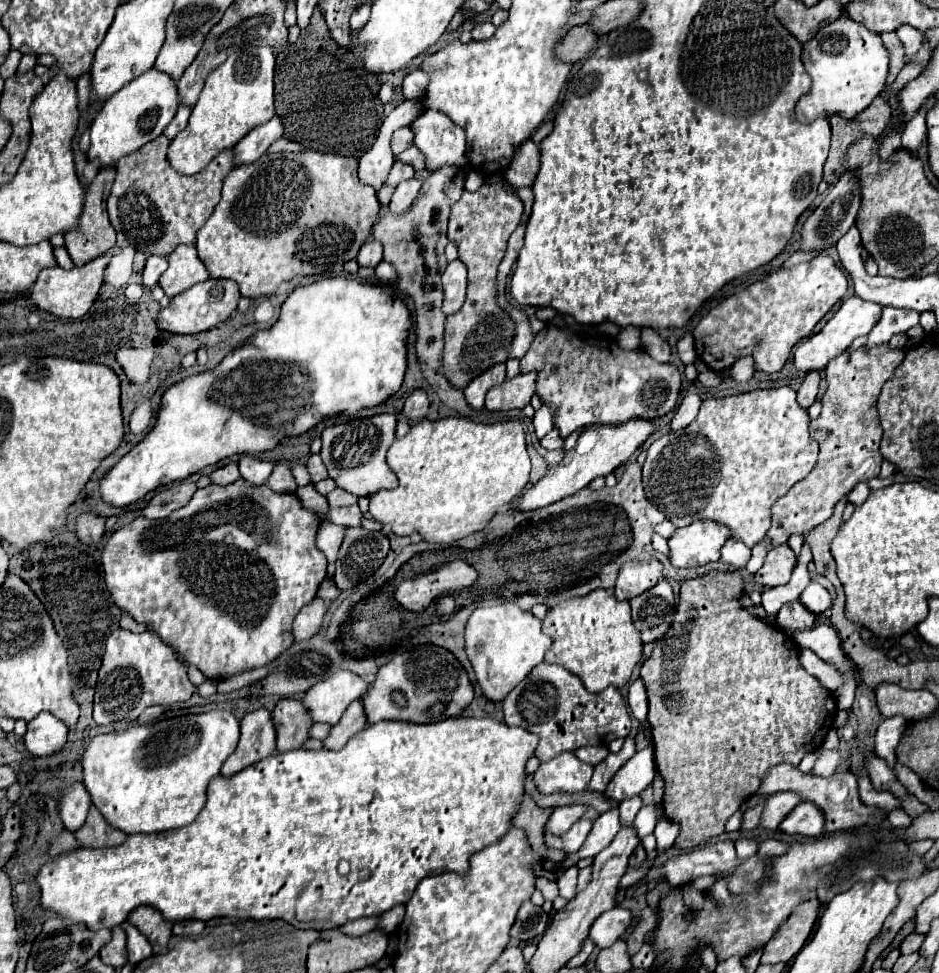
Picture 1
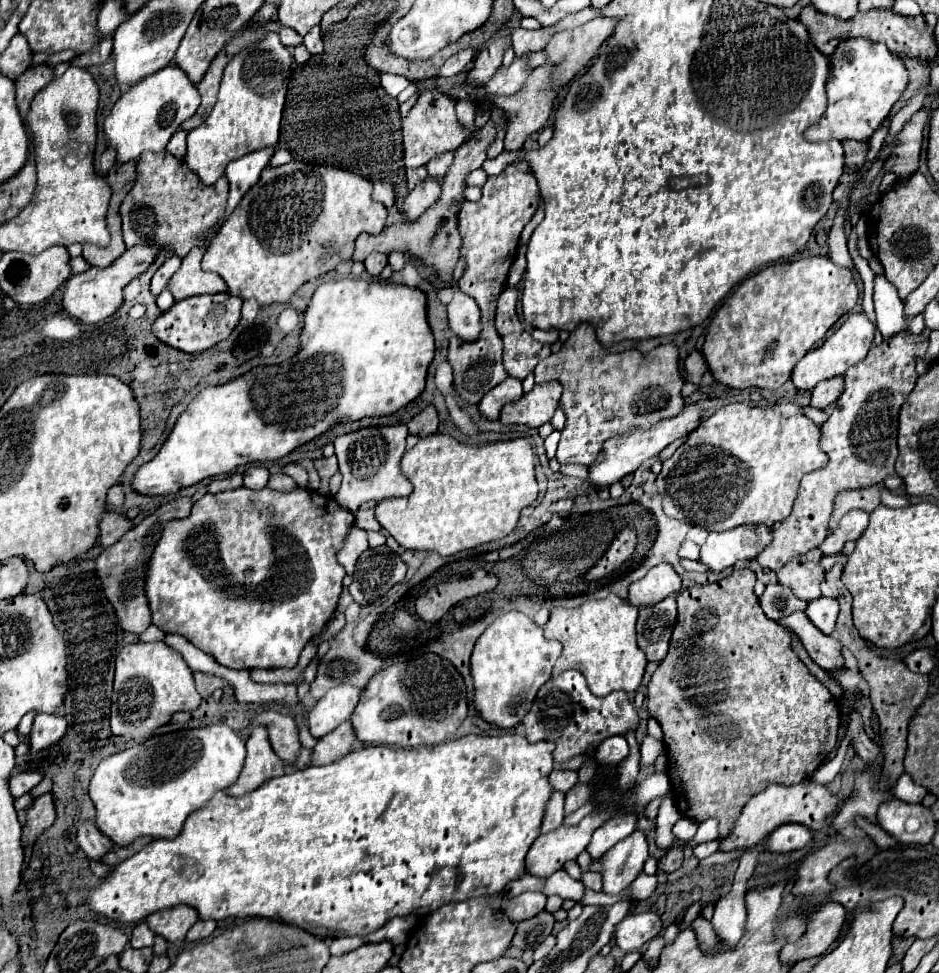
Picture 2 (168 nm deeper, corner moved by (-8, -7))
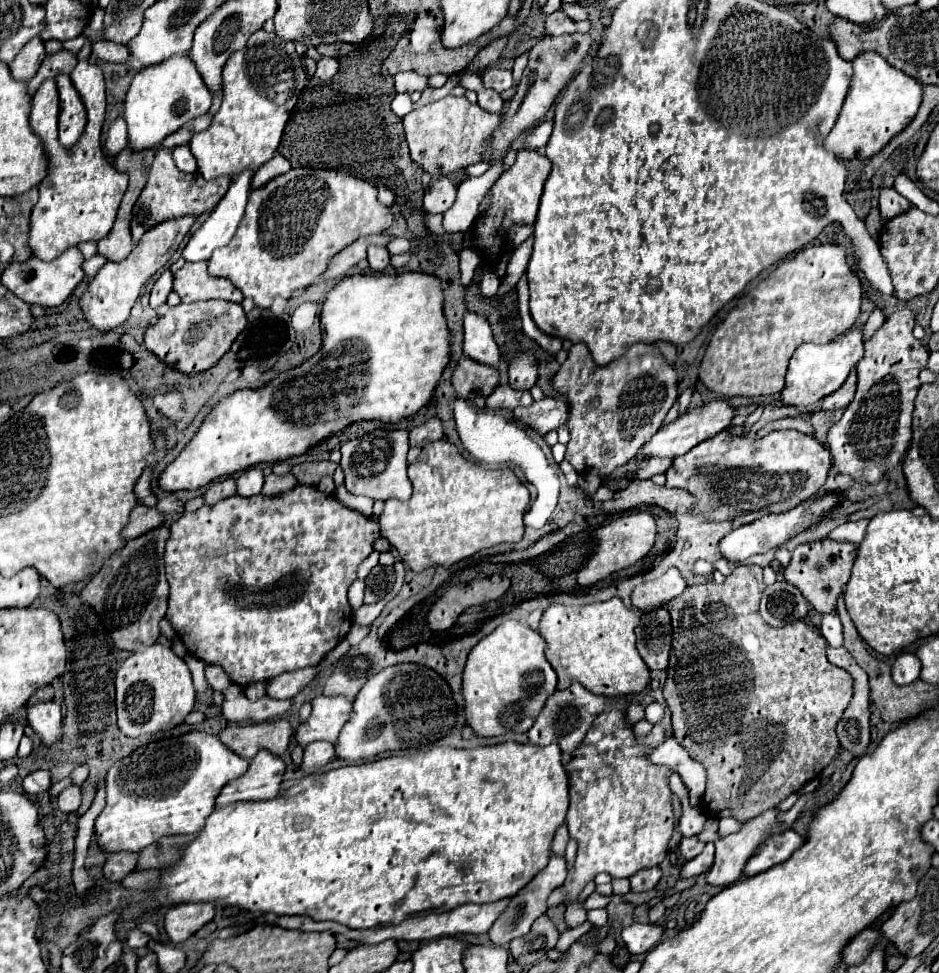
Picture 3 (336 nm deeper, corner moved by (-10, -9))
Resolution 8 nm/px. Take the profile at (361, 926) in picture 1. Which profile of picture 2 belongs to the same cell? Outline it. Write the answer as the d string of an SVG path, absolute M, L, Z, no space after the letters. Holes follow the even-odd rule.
M339 936L331 942L331 956L341 956L345 952L351 952L353 948L359 948L363 940L359 936Z

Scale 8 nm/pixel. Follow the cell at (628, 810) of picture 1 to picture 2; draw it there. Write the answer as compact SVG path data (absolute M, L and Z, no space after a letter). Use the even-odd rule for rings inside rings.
M641 830L623 838L599 862L603 864L603 892L619 894L631 886L631 882L643 872L643 864L649 858L647 840Z

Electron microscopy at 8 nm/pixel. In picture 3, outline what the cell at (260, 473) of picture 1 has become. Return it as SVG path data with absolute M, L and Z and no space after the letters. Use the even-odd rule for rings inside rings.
M249 468L237 478L237 494L239 496L257 496L263 488L263 472L259 468Z

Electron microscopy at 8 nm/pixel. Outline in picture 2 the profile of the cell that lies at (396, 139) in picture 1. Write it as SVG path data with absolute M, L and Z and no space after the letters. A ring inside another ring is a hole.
M425 90L417 100L417 104L403 118L403 146L405 146L403 160L407 168L425 166L429 160L433 160L433 156L455 152L463 142L465 142L465 128L457 124L455 100L437 90Z

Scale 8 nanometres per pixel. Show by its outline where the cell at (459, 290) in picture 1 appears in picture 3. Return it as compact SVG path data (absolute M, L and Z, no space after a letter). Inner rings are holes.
M465 312L463 314L463 352L471 360L479 360L483 364L495 366L499 364L499 346L493 340L489 322L483 314L477 312Z

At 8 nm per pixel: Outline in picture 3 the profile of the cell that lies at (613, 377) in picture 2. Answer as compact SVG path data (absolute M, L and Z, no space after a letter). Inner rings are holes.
M573 344L567 360L551 380L551 386L569 400L567 428L571 432L571 440L567 442L565 460L571 462L581 476L607 476L617 466L623 466L625 462L635 458L635 450L639 450L639 446L643 446L643 442L647 442L663 426L669 408L677 400L677 370L669 362L661 362L657 370L643 372L639 368L639 358L641 356L637 354L637 350L633 350L633 354L625 354L609 362L607 366L599 366L595 364L585 344Z

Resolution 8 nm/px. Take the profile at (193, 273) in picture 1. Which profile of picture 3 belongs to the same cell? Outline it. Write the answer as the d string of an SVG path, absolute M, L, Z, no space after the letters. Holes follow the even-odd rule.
M187 262L173 276L173 292L181 296L181 302L195 300L231 300L243 302L243 294L227 280L207 274L205 262Z

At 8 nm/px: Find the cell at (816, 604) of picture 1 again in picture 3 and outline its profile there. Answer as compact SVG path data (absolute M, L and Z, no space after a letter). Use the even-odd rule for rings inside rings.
M837 612L831 614L823 614L821 616L821 624L819 630L823 634L823 638L827 640L829 646L841 646L843 644L843 634L841 634L841 620L837 616Z

